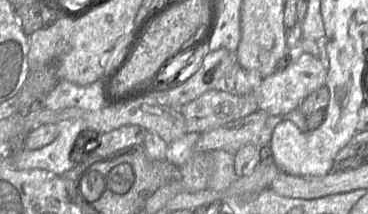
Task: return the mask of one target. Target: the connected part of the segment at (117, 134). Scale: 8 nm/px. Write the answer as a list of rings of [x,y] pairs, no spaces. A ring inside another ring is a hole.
[[[124,125],[108,132],[98,133],[97,138],[89,141],[97,142],[96,146],[92,148],[92,153],[106,157],[123,148],[143,145],[146,131],[139,125]]]

